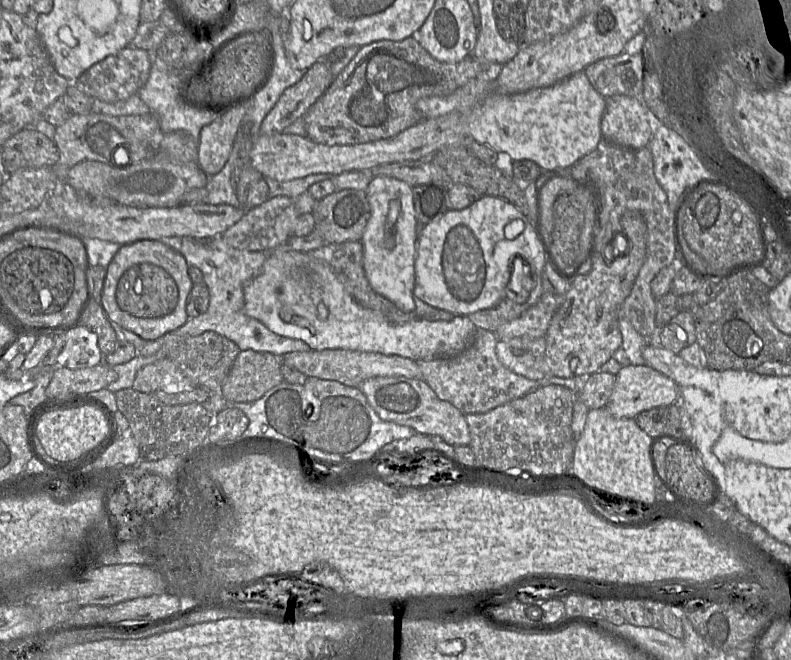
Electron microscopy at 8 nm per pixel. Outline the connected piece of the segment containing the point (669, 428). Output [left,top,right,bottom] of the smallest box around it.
[634,401,682,439]

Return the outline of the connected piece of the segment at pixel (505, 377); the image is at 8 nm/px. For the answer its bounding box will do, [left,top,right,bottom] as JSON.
[417,330,541,414]

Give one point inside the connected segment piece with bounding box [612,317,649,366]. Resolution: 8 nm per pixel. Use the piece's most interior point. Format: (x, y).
(630, 352)

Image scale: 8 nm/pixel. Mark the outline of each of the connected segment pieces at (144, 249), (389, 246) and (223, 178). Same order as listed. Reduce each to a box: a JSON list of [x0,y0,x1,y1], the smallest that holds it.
[[101,240,192,341],[360,177,420,313],[205,154,240,208]]

